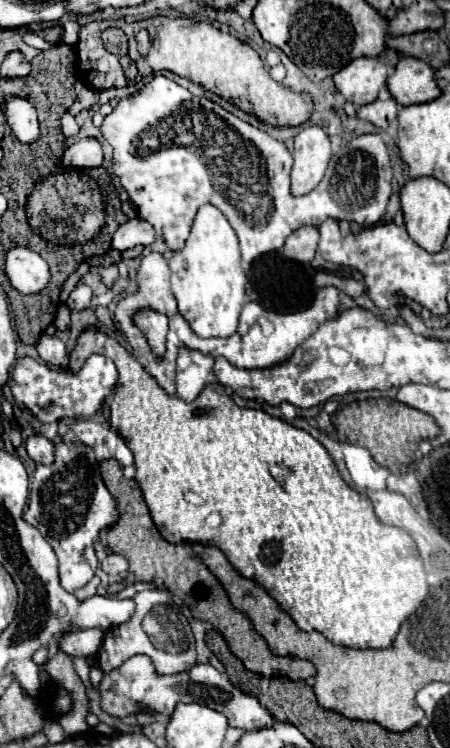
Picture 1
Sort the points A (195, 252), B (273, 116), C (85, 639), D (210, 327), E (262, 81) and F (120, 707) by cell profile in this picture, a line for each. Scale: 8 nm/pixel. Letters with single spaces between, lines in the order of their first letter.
A D
B E
C
F

